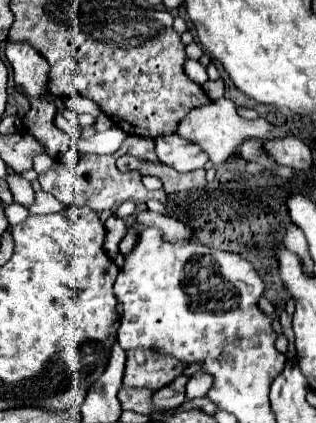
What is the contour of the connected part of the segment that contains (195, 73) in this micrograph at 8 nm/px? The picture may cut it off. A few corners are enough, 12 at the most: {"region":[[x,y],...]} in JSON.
{"region":[[186,56],[184,72],[196,84],[208,80],[206,68]]}

